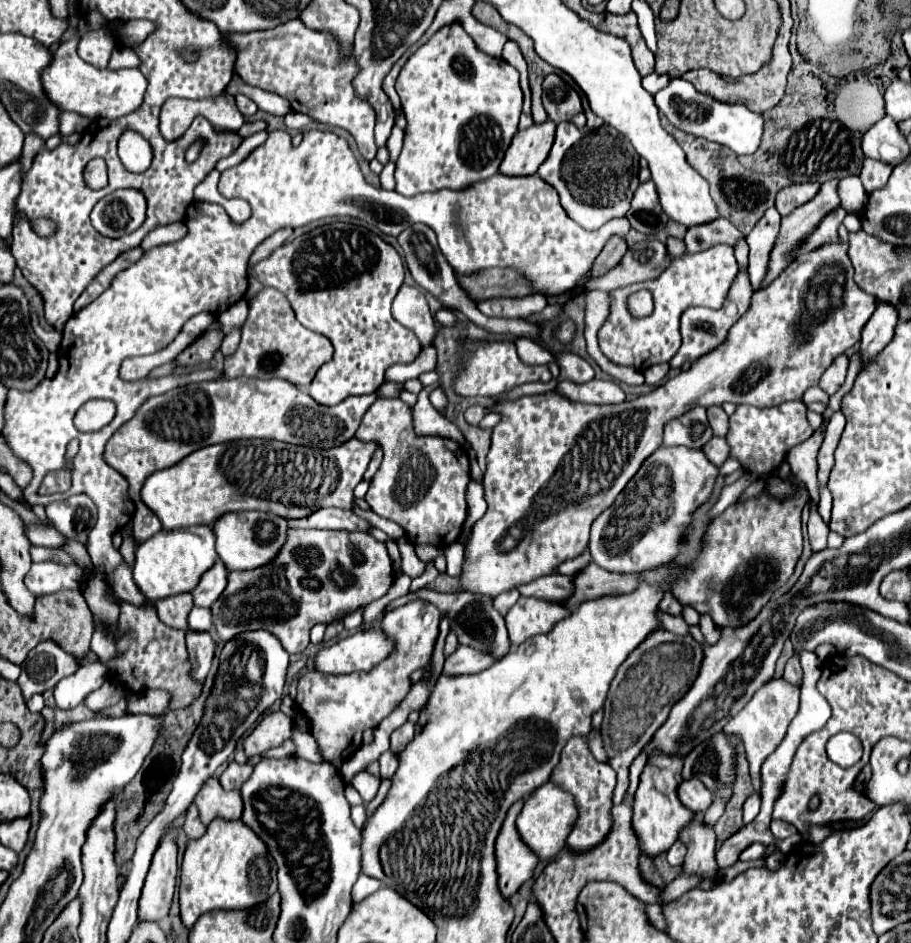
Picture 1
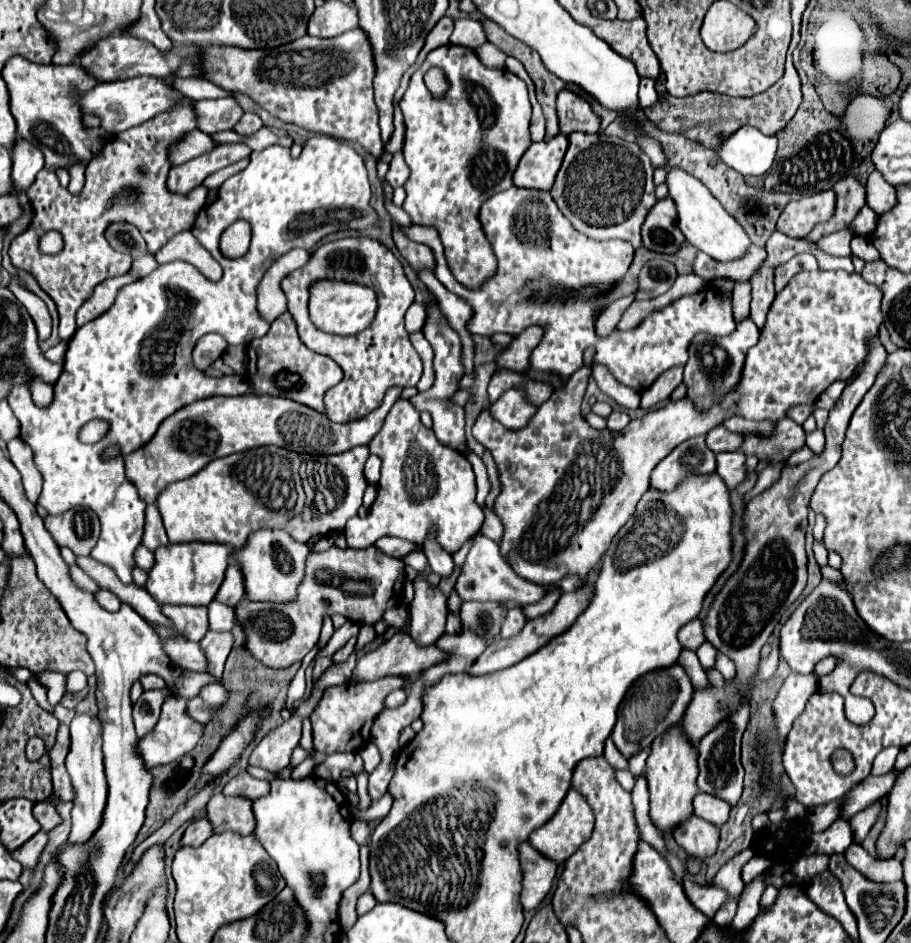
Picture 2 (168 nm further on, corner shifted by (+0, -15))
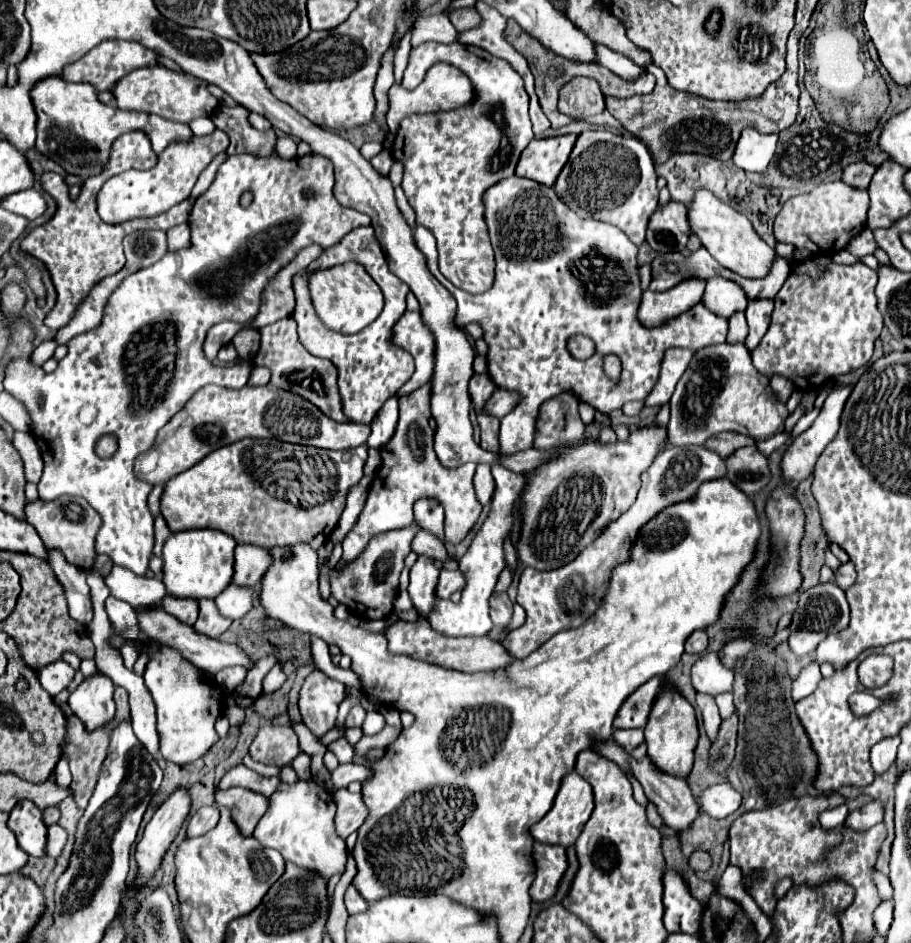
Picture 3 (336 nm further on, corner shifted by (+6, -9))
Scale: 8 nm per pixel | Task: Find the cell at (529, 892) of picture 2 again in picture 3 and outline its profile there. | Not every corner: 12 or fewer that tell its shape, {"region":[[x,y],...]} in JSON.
{"region":[[534,842],[532,902],[546,902],[568,866],[562,846]]}

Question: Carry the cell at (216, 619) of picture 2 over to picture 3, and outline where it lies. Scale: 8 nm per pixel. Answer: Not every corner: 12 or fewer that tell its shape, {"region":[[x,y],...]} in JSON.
{"region":[[230,584],[216,598],[224,618],[242,618],[252,608],[252,590]]}

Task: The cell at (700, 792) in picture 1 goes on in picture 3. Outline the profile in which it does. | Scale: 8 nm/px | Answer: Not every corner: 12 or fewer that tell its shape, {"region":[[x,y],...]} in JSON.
{"region":[[728,784],[708,786],[698,796],[712,818],[738,810],[742,798]]}

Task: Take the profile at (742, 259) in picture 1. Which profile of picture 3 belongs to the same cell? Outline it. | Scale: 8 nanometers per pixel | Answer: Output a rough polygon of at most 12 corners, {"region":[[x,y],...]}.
{"region":[[744,312],[730,316],[728,342],[744,342],[748,324]]}

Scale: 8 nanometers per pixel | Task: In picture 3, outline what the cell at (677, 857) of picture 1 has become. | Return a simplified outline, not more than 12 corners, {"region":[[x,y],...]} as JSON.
{"region":[[694,852],[688,866],[694,872],[708,870],[712,862],[706,862],[708,852]]}

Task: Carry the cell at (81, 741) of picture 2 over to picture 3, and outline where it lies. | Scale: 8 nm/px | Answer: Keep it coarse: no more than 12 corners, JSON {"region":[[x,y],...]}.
{"region":[[86,678],[68,698],[86,732],[114,718],[114,684]]}

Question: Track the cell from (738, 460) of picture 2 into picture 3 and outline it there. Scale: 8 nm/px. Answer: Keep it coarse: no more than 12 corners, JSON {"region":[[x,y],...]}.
{"region":[[744,446],[726,458],[728,480],[756,494],[770,480],[766,456]]}

